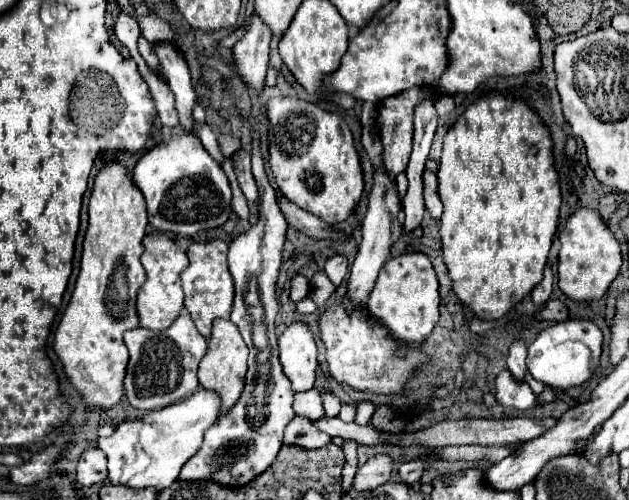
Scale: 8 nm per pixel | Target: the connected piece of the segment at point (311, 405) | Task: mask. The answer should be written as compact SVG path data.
M315 388L305 392L305 394L297 394L295 402L293 402L293 408L295 408L295 412L299 416L307 416L311 420L319 420L319 418L325 416L321 396L319 396L319 392Z

